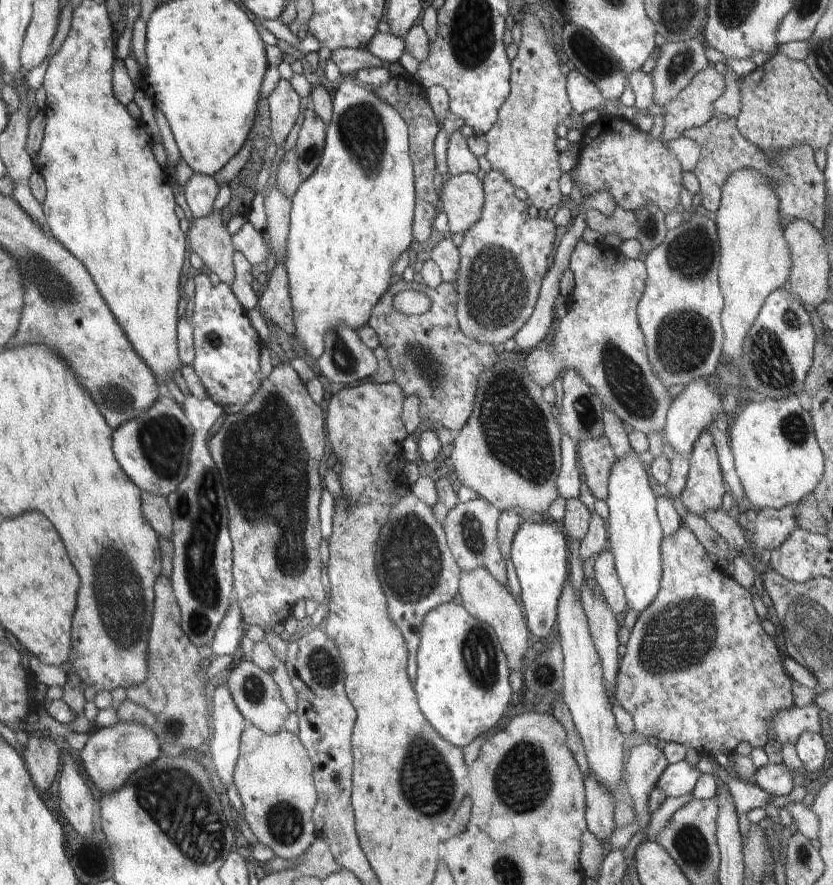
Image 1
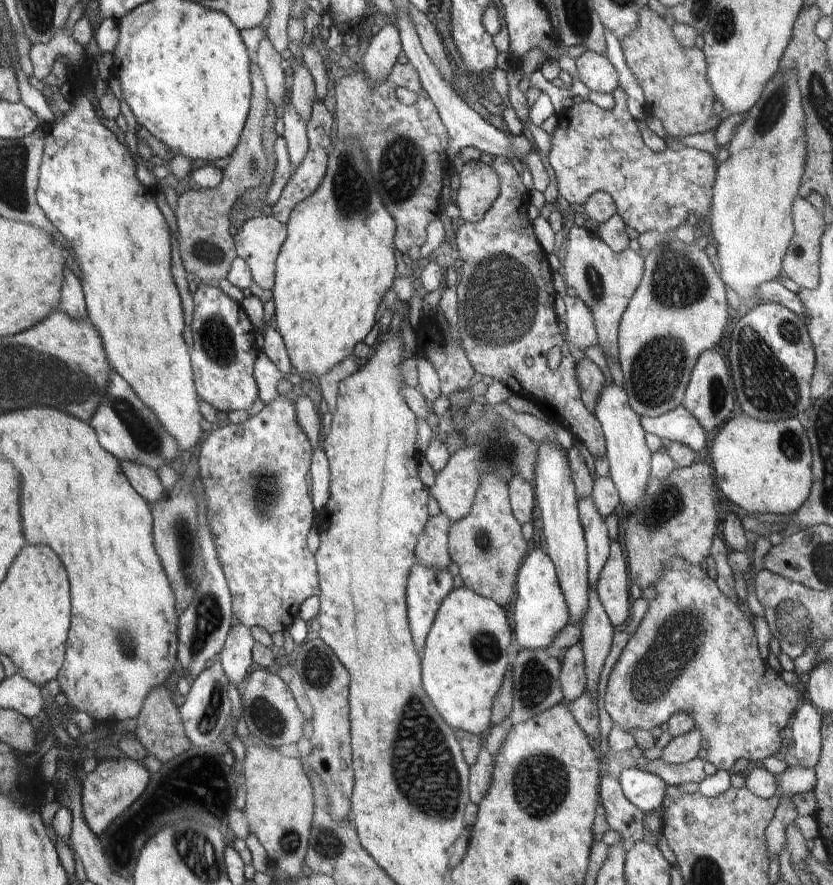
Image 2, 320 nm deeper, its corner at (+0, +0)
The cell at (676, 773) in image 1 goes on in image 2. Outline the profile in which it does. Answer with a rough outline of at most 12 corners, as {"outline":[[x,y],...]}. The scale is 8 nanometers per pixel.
{"outline":[[636,768],[618,782],[645,814],[660,810],[672,791],[664,779]]}

